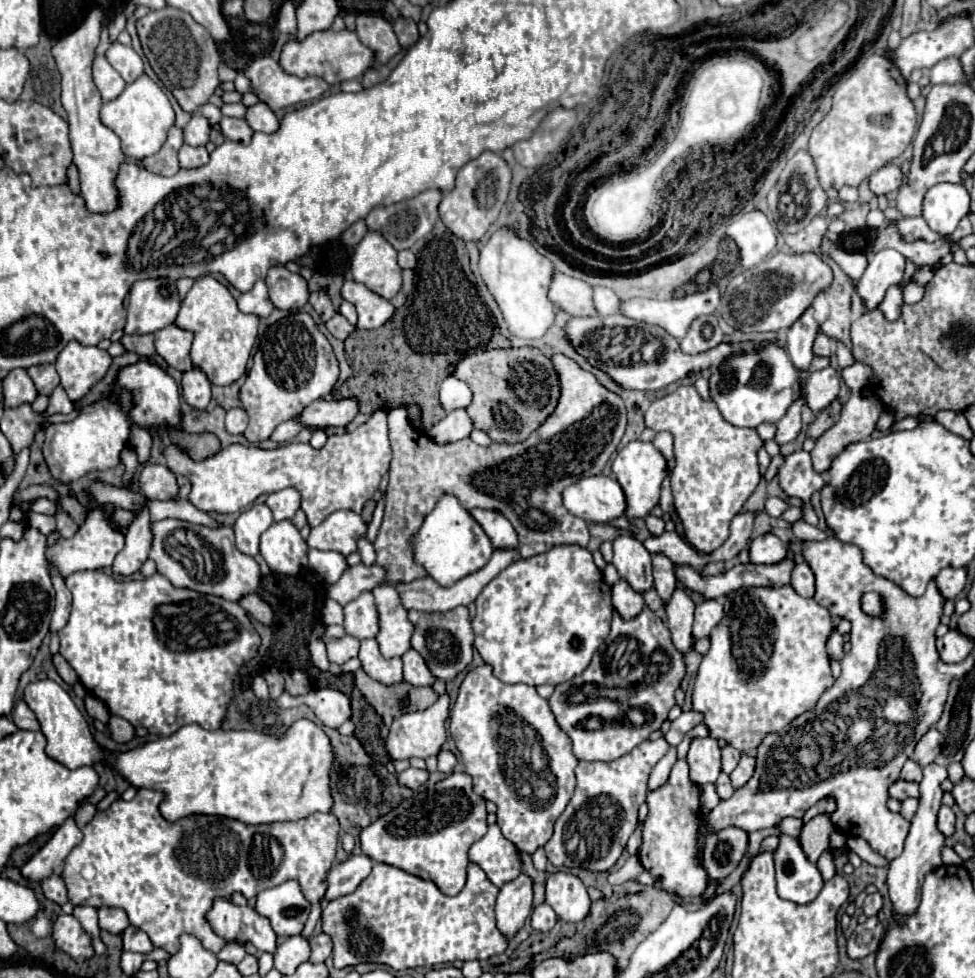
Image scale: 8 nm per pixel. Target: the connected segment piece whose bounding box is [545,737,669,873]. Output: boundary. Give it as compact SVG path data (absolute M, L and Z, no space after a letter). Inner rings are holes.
M661 737L657 741L643 741L639 747L635 747L627 755L623 755L619 759L613 759L613 761L591 761L591 763L579 761L579 765L575 769L575 777L577 777L575 793L573 793L569 805L565 807L565 811L561 813L561 817L557 819L553 837L545 845L547 859L555 867L585 869L585 871L591 871L591 873L609 871L617 863L617 859L621 857L621 853L627 845L627 839L631 837L631 833L635 831L635 827L639 823L637 809L647 797L649 773L651 773L653 765L667 753L667 749L669 749L669 743Z

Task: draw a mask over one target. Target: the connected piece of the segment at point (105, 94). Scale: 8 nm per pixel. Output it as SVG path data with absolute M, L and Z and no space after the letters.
M97 55L93 61L93 81L95 81L103 101L115 99L125 89L123 77L109 65L105 55Z

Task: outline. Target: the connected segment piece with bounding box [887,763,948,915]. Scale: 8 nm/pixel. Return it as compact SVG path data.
M931 763L923 767L923 781L919 783L919 809L915 813L915 817L911 819L911 829L909 835L905 839L905 847L903 853L899 857L895 857L891 861L889 867L889 877L887 877L887 885L889 885L889 893L891 893L891 901L893 901L893 911L899 911L901 915L911 915L911 911L915 911L915 907L919 905L921 899L921 885L923 879L927 875L927 871L941 867L941 847L943 847L943 833L937 829L935 823L935 815L941 807L941 783L947 779L947 769Z

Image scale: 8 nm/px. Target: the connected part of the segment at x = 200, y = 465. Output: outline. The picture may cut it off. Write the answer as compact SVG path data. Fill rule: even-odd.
M375 411L369 417L369 421L359 425L355 431L329 437L325 447L321 447L321 449L313 449L311 445L305 445L305 443L291 443L285 447L269 449L269 451L251 447L251 445L229 445L227 449L221 449L213 457L207 457L203 461L193 461L181 447L169 445L169 447L165 447L163 455L167 459L167 467L175 475L185 475L189 479L189 483L191 483L189 501L201 511L235 513L235 511L241 511L243 507L251 505L263 493L275 493L277 489L295 487L301 493L301 509L307 513L309 525L315 527L329 513L339 511L339 509L353 509L355 513L361 513L365 501L373 499L375 491L379 489L381 477L389 471L391 447L389 447L389 437L387 437L387 415L377 415L377 411Z

